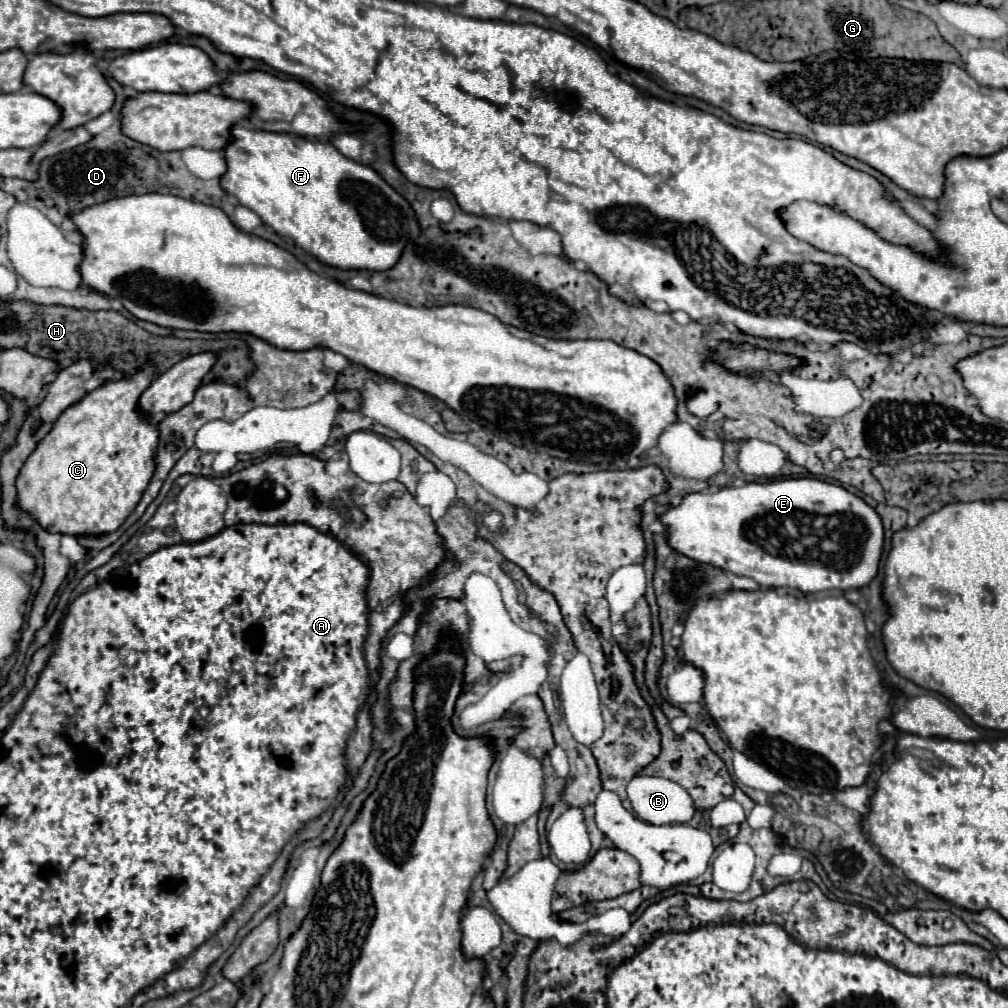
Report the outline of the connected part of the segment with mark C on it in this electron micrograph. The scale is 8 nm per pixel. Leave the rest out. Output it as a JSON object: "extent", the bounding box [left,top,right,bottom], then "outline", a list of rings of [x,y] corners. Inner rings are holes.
{"extent":[16,365,158,535],"outline":[[[144,365],[136,375],[128,377],[128,379],[122,379],[122,381],[116,381],[116,383],[104,383],[100,385],[98,389],[94,389],[92,393],[88,393],[80,403],[72,405],[70,409],[66,409],[54,423],[54,427],[50,429],[50,433],[38,443],[38,447],[34,449],[34,453],[26,459],[26,463],[22,465],[20,469],[20,475],[16,479],[16,505],[18,509],[26,511],[42,529],[46,529],[48,533],[62,533],[62,535],[106,535],[106,533],[112,533],[116,531],[124,521],[126,517],[134,511],[134,507],[138,505],[144,489],[148,487],[150,483],[150,477],[154,473],[154,455],[156,455],[156,447],[158,447],[158,427],[142,413],[136,411],[136,405],[138,405],[138,399],[140,395],[144,393],[144,389],[150,385],[154,377],[154,367],[152,365]]]}

